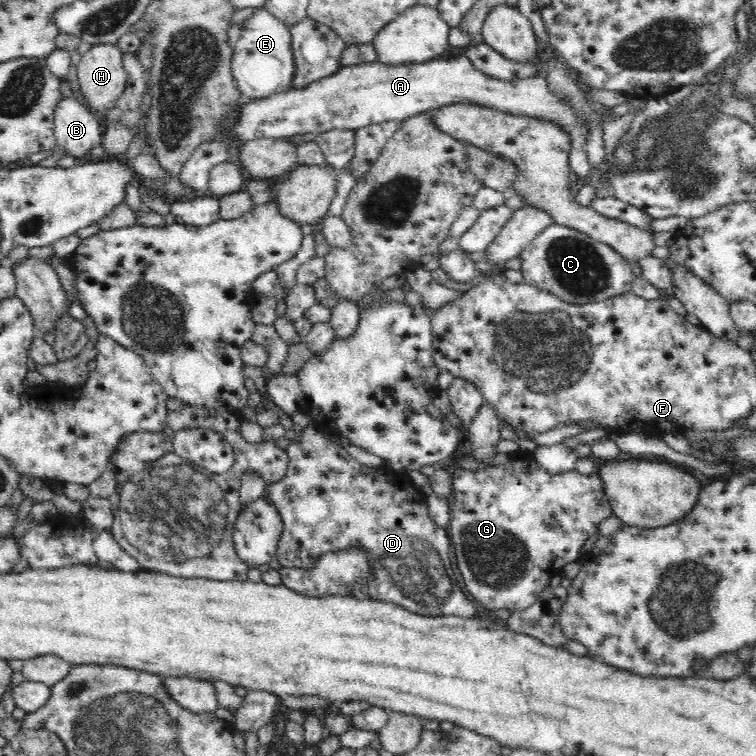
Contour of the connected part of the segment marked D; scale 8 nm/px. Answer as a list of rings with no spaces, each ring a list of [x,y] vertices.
[[[309,426],[299,434],[300,439],[286,449],[288,457],[285,475],[266,486],[265,499],[278,511],[281,518],[281,535],[277,558],[282,567],[310,571],[326,554],[356,548],[368,555],[370,580],[366,584],[354,582],[348,586],[350,595],[368,595],[370,599],[390,602],[420,616],[462,616],[473,618],[477,613],[474,604],[466,598],[464,580],[456,572],[457,556],[452,556],[448,528],[432,519],[427,496],[412,483],[407,474],[398,473],[384,465],[382,470],[358,463],[342,445],[325,437]]]

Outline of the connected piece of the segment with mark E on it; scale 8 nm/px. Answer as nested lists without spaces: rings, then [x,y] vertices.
[[[265,4],[256,7],[254,14],[243,24],[240,39],[232,45],[231,56],[232,77],[240,95],[260,99],[287,91],[296,75],[292,33],[288,25],[268,11]]]

